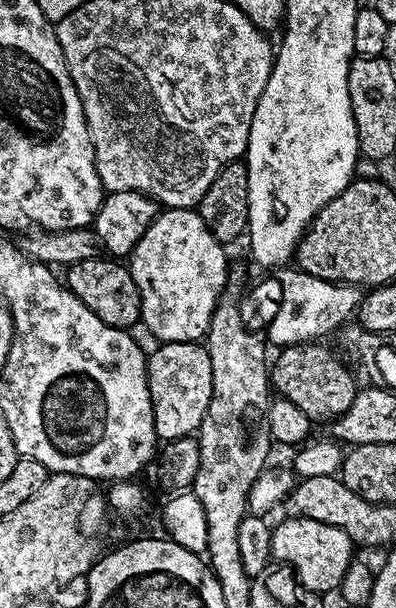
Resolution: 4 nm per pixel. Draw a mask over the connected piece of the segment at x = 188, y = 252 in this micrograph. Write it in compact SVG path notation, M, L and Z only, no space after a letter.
M196 210L161 211L159 215L157 215L156 221L146 230L146 234L142 234L142 238L130 253L130 267L132 269L134 282L138 286L138 294L140 295L140 318L143 327L148 327L149 330L157 336L157 341L165 344L169 344L170 342L186 342L187 340L200 342L207 337L212 312L216 309L216 304L220 300L221 294L224 293L224 289L227 288L230 283L230 277L228 277L228 256L224 252L227 252L225 245L221 244L219 240L216 240L214 234L210 234L206 222L202 222L200 213Z

